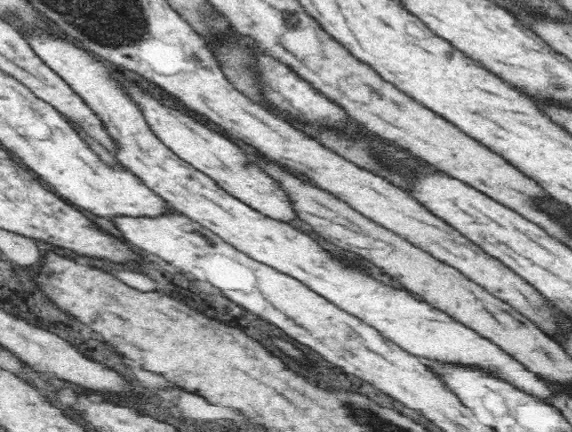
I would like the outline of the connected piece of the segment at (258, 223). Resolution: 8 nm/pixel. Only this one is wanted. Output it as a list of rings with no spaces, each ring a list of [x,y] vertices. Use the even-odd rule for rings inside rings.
[[[46,33],[26,35],[25,43],[36,52],[41,63],[48,65],[60,76],[60,79],[88,104],[97,119],[100,119],[105,133],[116,144],[114,155],[118,163],[125,166],[161,199],[166,200],[175,212],[184,214],[213,231],[253,260],[272,266],[280,273],[288,274],[289,277],[304,283],[340,309],[376,328],[384,337],[408,353],[436,361],[454,361],[478,367],[494,377],[508,381],[524,393],[534,394],[550,402],[549,397],[553,389],[492,341],[426,301],[412,297],[412,294],[404,289],[396,289],[374,279],[372,275],[344,265],[342,261],[332,257],[330,251],[322,249],[322,243],[309,232],[296,224],[287,224],[257,212],[222,189],[211,177],[177,157],[156,137],[140,108],[119,85],[118,78],[112,72],[113,67],[105,61],[90,52],[86,53],[82,47],[78,49],[68,41],[60,37],[48,37]]]

